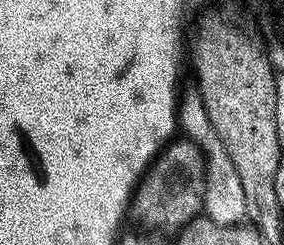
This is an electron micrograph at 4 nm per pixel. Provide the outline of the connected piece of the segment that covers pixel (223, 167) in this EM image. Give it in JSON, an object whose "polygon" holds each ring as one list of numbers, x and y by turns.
{"polygon":[[197,90,181,96,178,104,178,127,181,134,191,139,202,151,206,158,206,188,202,211,212,221,220,225,241,223,246,219,246,206,244,205,244,188,240,176,236,173,236,165,232,165,232,157,228,157,228,149,224,149,224,141,220,141,220,133,212,129,212,121,208,121,208,113,204,109,204,101,199,97]]}

